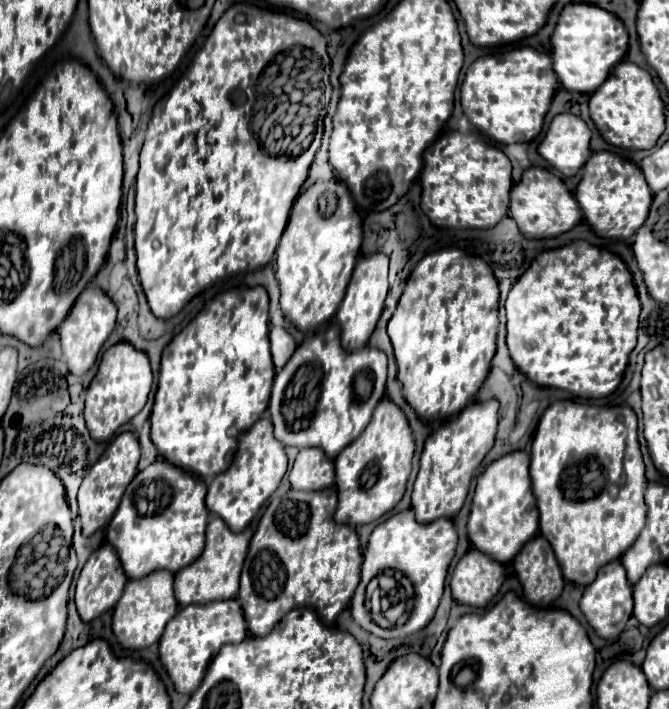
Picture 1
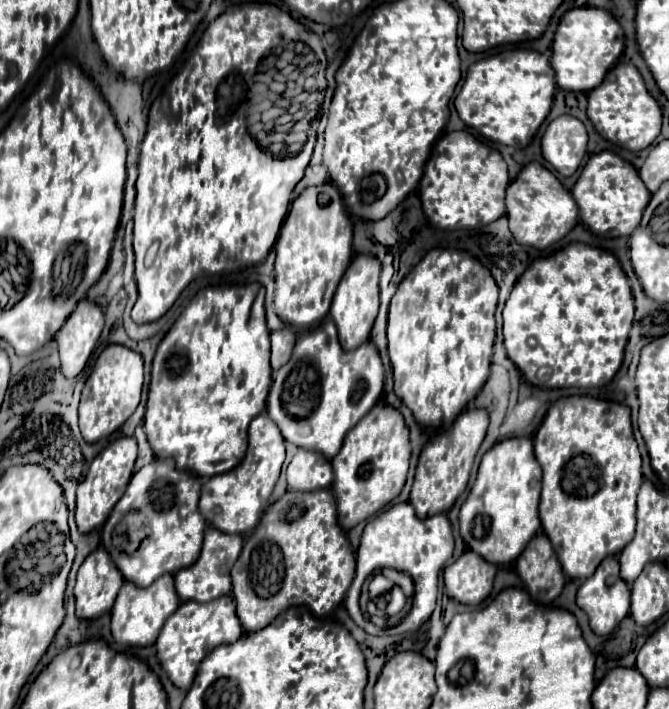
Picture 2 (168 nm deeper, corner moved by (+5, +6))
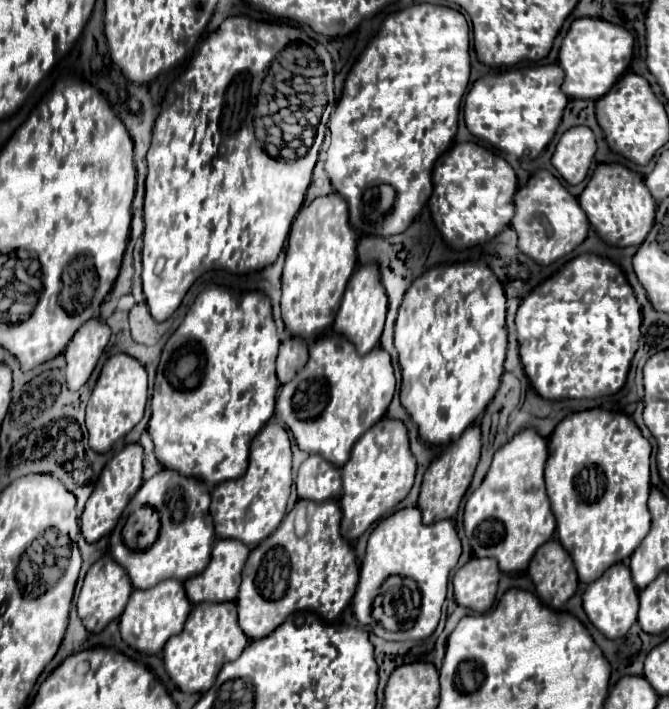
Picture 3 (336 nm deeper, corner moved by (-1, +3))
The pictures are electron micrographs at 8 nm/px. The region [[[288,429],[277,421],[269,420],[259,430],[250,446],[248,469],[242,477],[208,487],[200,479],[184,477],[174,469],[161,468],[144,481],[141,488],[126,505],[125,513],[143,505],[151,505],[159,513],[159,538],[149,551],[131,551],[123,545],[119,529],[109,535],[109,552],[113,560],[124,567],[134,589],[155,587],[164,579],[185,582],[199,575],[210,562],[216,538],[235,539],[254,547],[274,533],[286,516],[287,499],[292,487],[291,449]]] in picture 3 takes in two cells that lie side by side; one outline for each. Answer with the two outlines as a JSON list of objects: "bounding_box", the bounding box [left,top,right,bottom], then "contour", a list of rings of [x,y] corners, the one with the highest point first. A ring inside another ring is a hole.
[{"bounding_box":[209,419,294,547],"contour":[[[277,419],[269,420],[252,440],[247,472],[242,477],[211,487],[209,512],[216,538],[235,539],[254,547],[279,527],[287,514],[285,507],[293,482],[294,454],[291,455],[291,449],[294,450],[294,446],[290,435],[289,430]]]},{"bounding_box":[108,468,216,589],"contour":[[[161,468],[142,483],[141,488],[126,505],[125,513],[143,505],[151,505],[160,517],[159,538],[149,551],[131,551],[123,545],[119,529],[115,529],[109,535],[108,548],[113,560],[127,571],[134,589],[151,589],[164,579],[185,582],[189,577],[199,575],[206,569],[216,540],[214,523],[209,512],[210,492],[211,487],[206,486],[200,479],[184,477],[174,469]]]}]

